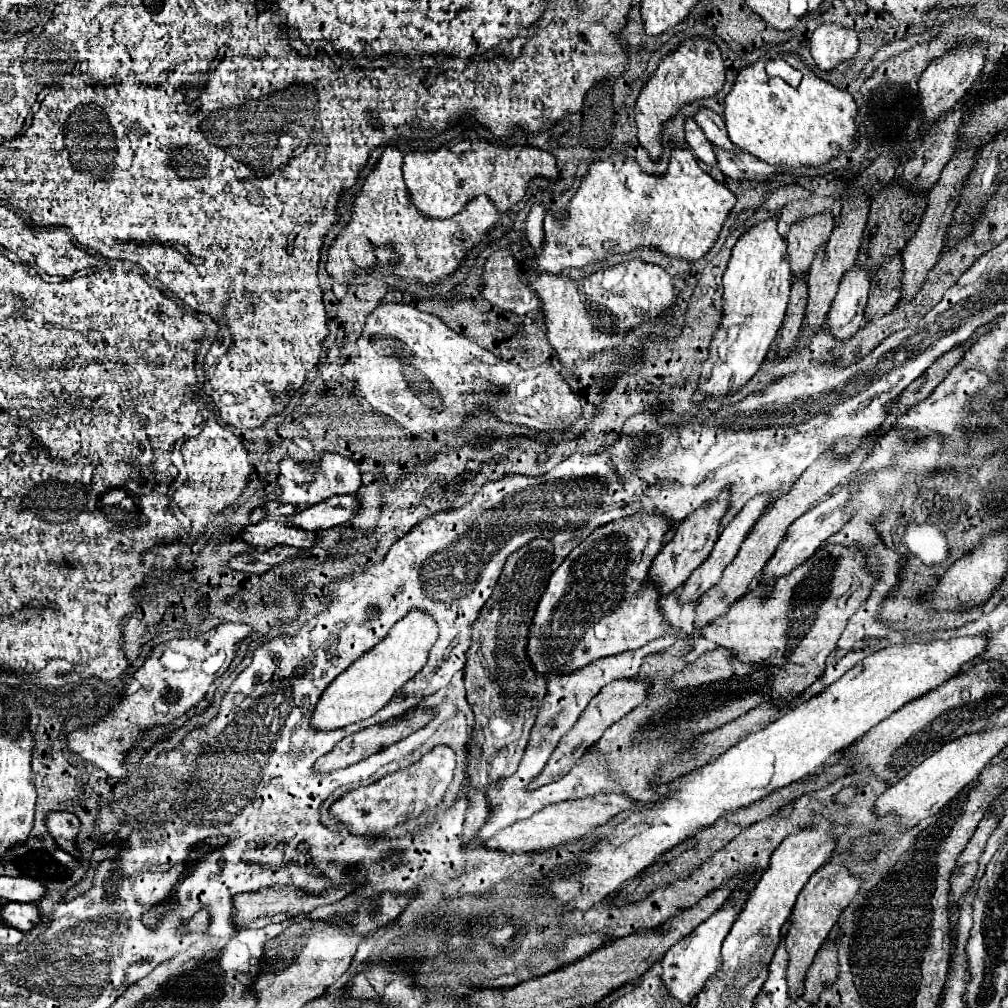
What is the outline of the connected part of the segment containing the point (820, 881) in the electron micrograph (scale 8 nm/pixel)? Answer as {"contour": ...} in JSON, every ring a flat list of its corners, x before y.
{"contour":[[833,857,829,863,825,863,813,873,813,877,799,893,791,915,791,925,787,929,787,953,789,953,787,987,791,991,791,999,797,1001,803,995,803,979,807,975,807,969,811,967,819,947,835,927,841,911,851,903,859,887,861,887,861,879,853,877,839,857]]}

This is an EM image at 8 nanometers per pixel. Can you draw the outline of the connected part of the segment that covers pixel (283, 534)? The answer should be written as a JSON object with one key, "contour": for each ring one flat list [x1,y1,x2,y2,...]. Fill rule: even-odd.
{"contour":[[263,519,255,525,249,525,241,531,243,541,247,541,253,547,273,549,275,545,289,545,299,549,311,549,317,541,315,531,303,531,299,527,289,527,283,521,269,521]]}

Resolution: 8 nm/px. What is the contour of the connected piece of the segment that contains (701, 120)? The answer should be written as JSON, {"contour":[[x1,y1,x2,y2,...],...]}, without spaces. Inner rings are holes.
{"contour":[[701,109,695,115,695,121,715,147,721,147,721,149,727,149,727,151,737,151,737,147,727,137,727,127,725,127,723,119,717,113,713,113,711,109]]}

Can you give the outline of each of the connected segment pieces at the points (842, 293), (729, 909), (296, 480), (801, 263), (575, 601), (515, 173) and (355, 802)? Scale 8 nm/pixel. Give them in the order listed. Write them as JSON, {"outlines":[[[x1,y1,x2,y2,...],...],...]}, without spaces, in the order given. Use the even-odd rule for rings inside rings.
{"outlines":[[[855,265,841,281,829,311,829,333,837,341,847,341,863,323,863,309,869,295,869,273]],[[729,901,723,903,707,921,703,921,693,933,685,935,681,941,677,941,661,959,661,983,667,989,667,995,671,999,677,999,679,1003,693,1003,697,995,707,987,707,983,717,975,721,963,721,943,727,937,727,931,731,929,731,923,735,923,735,915,739,913,739,907]],[[325,453,319,463,307,465,307,469,303,469,303,465,293,461,291,457,285,457,279,463,279,469,281,471,279,471,277,485,281,489,279,501,283,501,283,503,315,505,315,503,321,503,323,499,329,499,331,495,355,495,357,489,361,487,359,467,351,459,337,455,337,453]],[[829,213,803,219,791,227,787,235,787,255,793,279,807,275,817,251,831,237,831,231,833,231,833,215]],[[633,515,627,519,619,519,595,529,589,537,581,541,577,549,573,549,565,561,557,567,557,571,549,577,547,589,537,603,535,619,531,623,531,633,527,635,527,657,531,659,531,667,541,671,541,675,567,675,571,671,579,671,585,665,609,657,619,655,629,649,643,647,647,641,673,631,659,607,659,591,655,585,645,585,649,575,649,567,665,543,669,533,667,519,659,519,659,515]],[[475,135,471,142,473,151,465,153,465,159,455,155,449,147,441,147,431,153,415,151,405,155,403,163,405,185,419,213,431,219,447,219,451,215,457,215,467,201,479,195,487,195,499,213,507,213,517,201,523,199,531,179,535,177,543,177,549,181,559,179,555,157,549,151,535,147,503,149,501,145,493,145,487,141,475,143,476,137,478,136]],[[439,745,433,751,429,751,427,755,423,755,421,761,417,761,415,765,411,765,403,771,395,771,373,785,359,787,359,789,345,793,339,801,335,801,331,805,329,811,333,817,337,817,339,821,343,821,349,827,349,833,379,837,381,831,395,827,409,817,419,817,423,813,437,811,437,807,443,799,443,793,445,793,447,785,451,783,453,769,455,769,453,749]]]}

